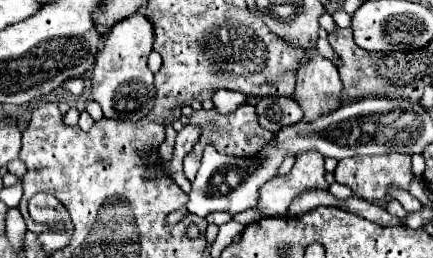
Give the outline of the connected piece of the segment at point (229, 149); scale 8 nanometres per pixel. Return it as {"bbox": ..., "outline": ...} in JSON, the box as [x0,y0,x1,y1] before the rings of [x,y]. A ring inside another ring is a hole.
{"bbox":[184,104,274,182],"outline":[[[244,104],[240,106],[236,112],[232,114],[218,114],[215,108],[211,109],[209,112],[212,112],[212,121],[211,128],[204,128],[204,134],[200,138],[200,142],[192,148],[192,152],[184,158],[184,174],[186,178],[192,182],[196,178],[196,172],[200,168],[200,160],[202,160],[202,152],[206,148],[206,144],[216,144],[216,150],[220,154],[226,154],[226,156],[244,156],[244,158],[252,158],[256,156],[266,144],[270,144],[274,140],[274,134],[268,132],[266,128],[262,128],[258,124],[258,114],[254,110],[254,106],[250,104]]]}

